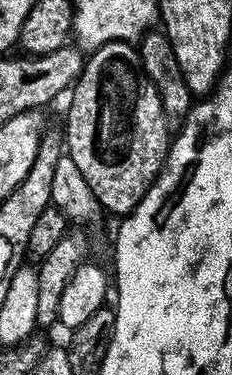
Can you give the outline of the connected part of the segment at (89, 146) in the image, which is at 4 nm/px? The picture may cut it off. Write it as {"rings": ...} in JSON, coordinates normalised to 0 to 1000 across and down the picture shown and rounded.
{"rings":[[[457,115],[388,139],[302,253],[306,277],[289,285],[284,400],[306,427],[332,437],[332,451],[349,451],[384,504],[401,504],[401,525],[418,525],[431,555],[448,565],[483,563],[487,571],[513,573],[509,579],[543,579],[668,491],[668,475],[685,469],[685,453],[720,424],[728,320],[703,299],[694,259],[651,208],[621,195],[616,173],[599,165],[599,139],[565,115]]]}

